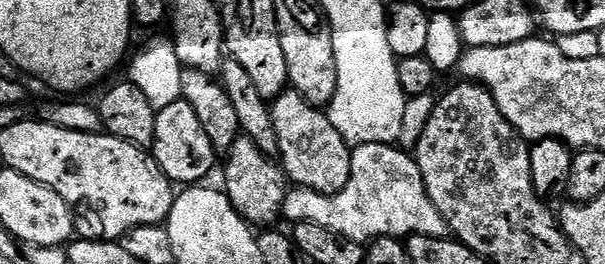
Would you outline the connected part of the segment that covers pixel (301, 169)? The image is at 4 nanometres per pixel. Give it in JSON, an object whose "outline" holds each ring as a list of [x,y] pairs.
{"outline":[[[290,88],[270,103],[273,128],[277,128],[278,157],[283,173],[296,187],[316,190],[322,194],[336,194],[351,179],[352,147],[333,128],[320,107],[311,106],[298,92]]]}

